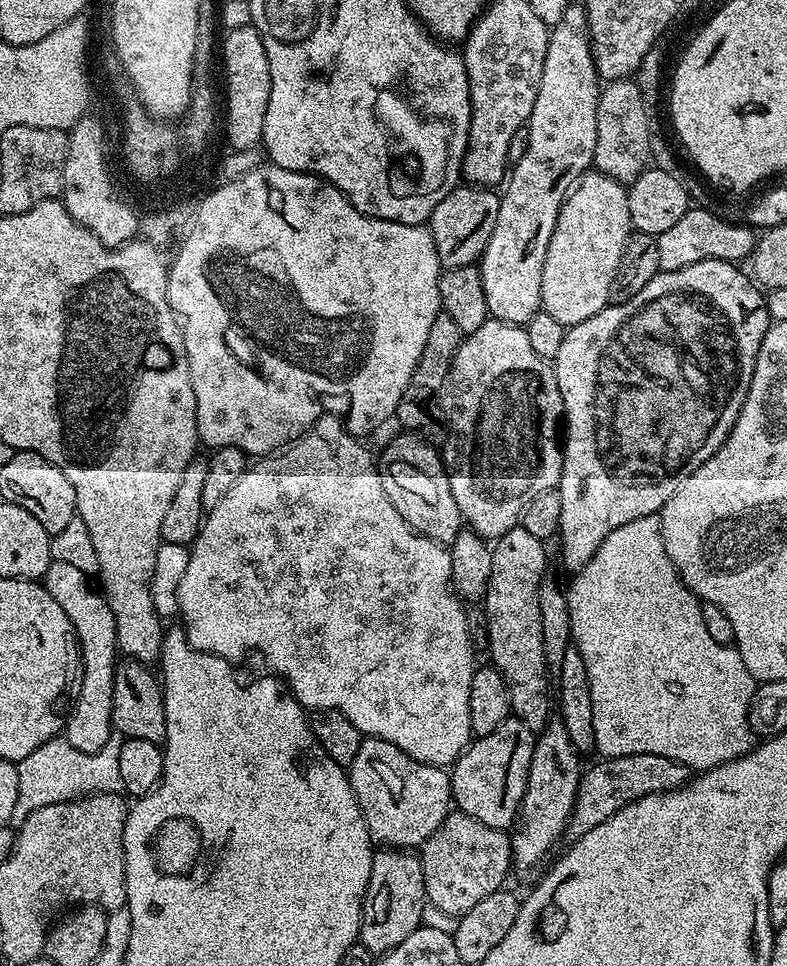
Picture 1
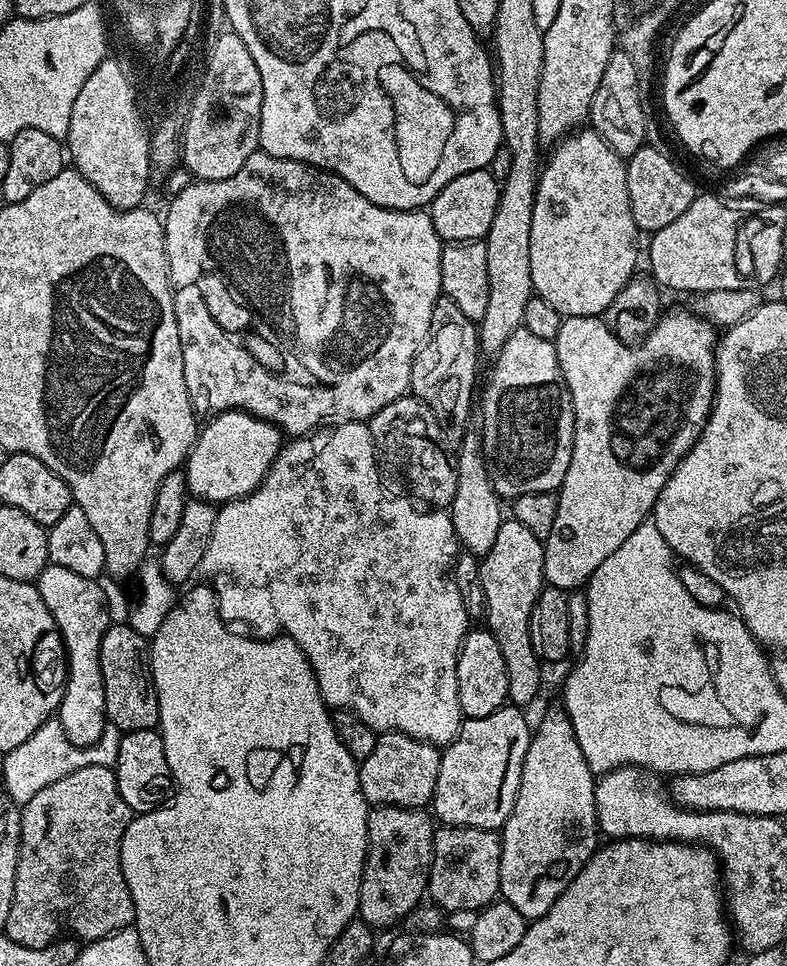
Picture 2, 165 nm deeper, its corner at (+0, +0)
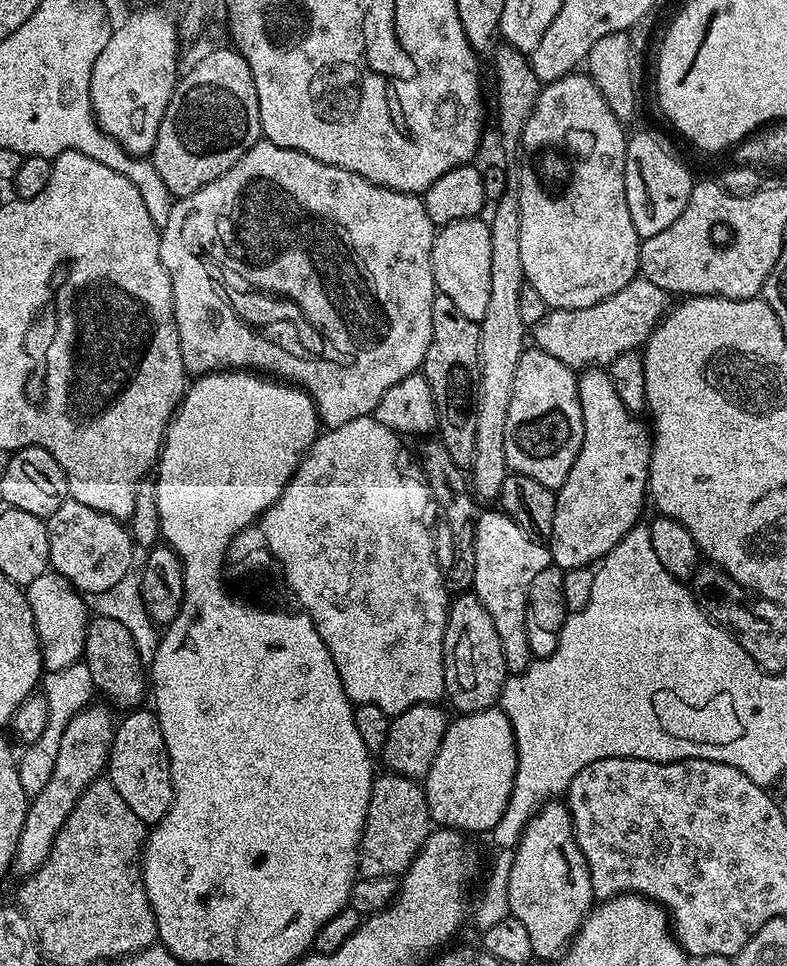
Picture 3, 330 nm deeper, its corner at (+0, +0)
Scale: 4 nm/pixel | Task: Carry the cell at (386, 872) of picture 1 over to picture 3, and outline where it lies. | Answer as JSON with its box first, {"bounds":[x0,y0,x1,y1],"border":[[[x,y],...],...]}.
{"bounds":[358,772,434,878],"border":[[[396,772],[383,775],[373,779],[368,816],[364,819],[364,833],[360,839],[358,872],[366,878],[396,878],[407,872],[420,847],[434,830],[423,787]]]}

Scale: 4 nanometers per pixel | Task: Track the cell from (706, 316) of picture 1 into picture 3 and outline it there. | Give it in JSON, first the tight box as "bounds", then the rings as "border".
{"bounds":[550,366,652,570],"border":[[[600,366],[583,369],[583,371],[579,373],[576,385],[578,386],[578,398],[582,406],[584,441],[578,450],[578,458],[574,458],[574,466],[570,466],[570,474],[566,474],[566,482],[556,492],[554,530],[552,531],[552,539],[550,541],[552,564],[563,570],[570,568],[587,568],[595,565],[597,562],[604,559],[606,553],[610,550],[614,550],[614,546],[618,546],[618,542],[630,531],[630,529],[636,527],[638,521],[641,519],[640,511],[644,508],[644,500],[646,504],[646,497],[648,496],[648,467],[652,461],[652,432],[650,431],[649,425],[647,428],[647,426],[640,421],[641,417],[639,415],[628,412],[626,406],[622,406],[622,398],[618,398],[618,394],[614,394],[612,379],[609,378],[607,371]]]}

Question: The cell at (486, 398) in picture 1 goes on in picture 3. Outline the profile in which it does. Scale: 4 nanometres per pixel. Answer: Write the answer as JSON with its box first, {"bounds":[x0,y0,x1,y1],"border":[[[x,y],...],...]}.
{"bounds":[506,346,584,490],"border":[[[532,346],[520,355],[510,414],[506,414],[506,462],[515,475],[529,476],[553,490],[566,482],[584,441],[577,379],[573,369],[558,362],[554,354],[546,354],[546,350]]]}

